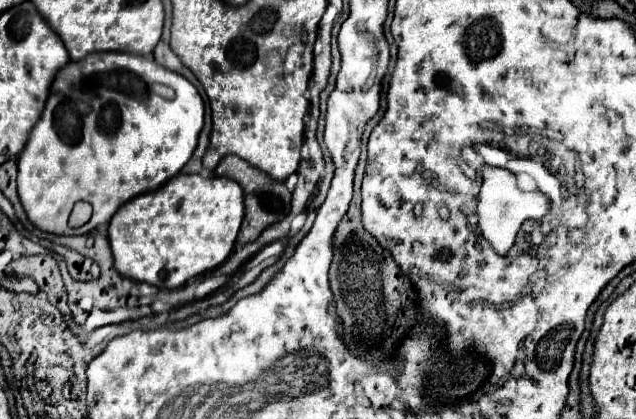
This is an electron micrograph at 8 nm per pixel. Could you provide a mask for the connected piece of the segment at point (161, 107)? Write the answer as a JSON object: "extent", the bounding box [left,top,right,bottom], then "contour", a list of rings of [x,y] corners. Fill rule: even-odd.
{"extent":[17,52,203,234],"contour":[[[95,52],[79,62],[71,60],[57,72],[41,118],[29,132],[25,150],[17,158],[17,188],[27,218],[33,222],[33,226],[51,234],[91,232],[97,224],[109,222],[119,206],[123,206],[133,196],[155,190],[163,186],[169,178],[173,178],[191,158],[201,128],[203,98],[199,96],[197,88],[187,78],[157,64],[155,60],[129,52]],[[149,84],[171,86],[175,90],[175,100],[153,94],[149,90]],[[85,116],[87,122],[95,122],[95,128],[83,128]],[[113,124],[115,134],[105,134],[107,128],[113,128]],[[79,200],[85,200],[93,206],[91,228],[69,228],[67,224],[73,204]]]}

